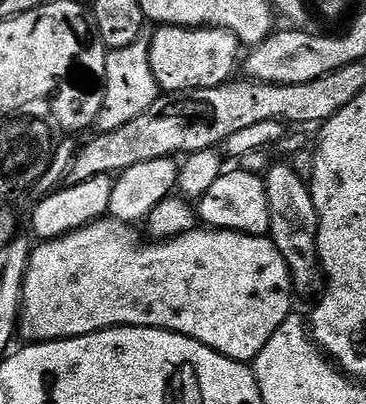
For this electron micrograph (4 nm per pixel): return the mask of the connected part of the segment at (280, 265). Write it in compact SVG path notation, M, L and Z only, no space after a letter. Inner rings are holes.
M100 219L92 225L81 227L77 231L67 233L64 237L55 237L51 241L36 244L31 251L31 258L27 261L27 274L23 280L23 305L19 309L19 324L17 333L27 343L41 341L64 341L70 337L80 337L96 333L102 329L119 329L122 325L133 327L145 327L146 329L168 329L170 333L180 333L199 341L215 349L221 355L225 355L234 361L244 363L254 362L256 355L273 339L273 331L285 323L287 317L292 316L291 301L293 302L293 290L291 288L291 272L277 247L271 242L270 236L254 237L244 233L234 233L228 229L213 229L210 227L196 227L187 233L174 237L171 241L155 241L148 243L141 236L134 224L114 219Z

